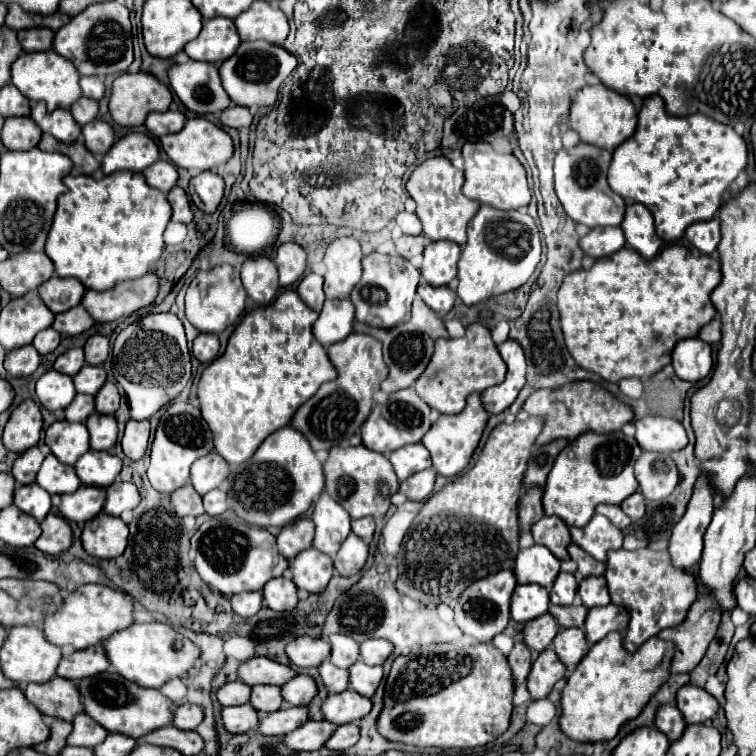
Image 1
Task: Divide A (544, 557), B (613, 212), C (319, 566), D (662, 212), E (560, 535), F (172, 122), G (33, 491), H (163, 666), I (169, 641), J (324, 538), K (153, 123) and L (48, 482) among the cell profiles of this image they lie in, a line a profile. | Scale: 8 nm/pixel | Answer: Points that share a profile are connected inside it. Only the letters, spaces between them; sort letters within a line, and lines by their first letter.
A
B
C
D
E
F K
G
H I
J
L

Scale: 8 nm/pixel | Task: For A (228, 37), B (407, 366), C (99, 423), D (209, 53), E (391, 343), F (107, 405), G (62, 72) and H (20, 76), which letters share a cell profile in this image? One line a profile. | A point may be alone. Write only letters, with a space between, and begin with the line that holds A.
A D
B E
C
F
G H

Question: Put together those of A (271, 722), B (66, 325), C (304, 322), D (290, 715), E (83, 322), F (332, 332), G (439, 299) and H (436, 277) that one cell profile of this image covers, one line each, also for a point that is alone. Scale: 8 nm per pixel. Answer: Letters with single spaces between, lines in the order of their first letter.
A D
B E
C
F
G
H

